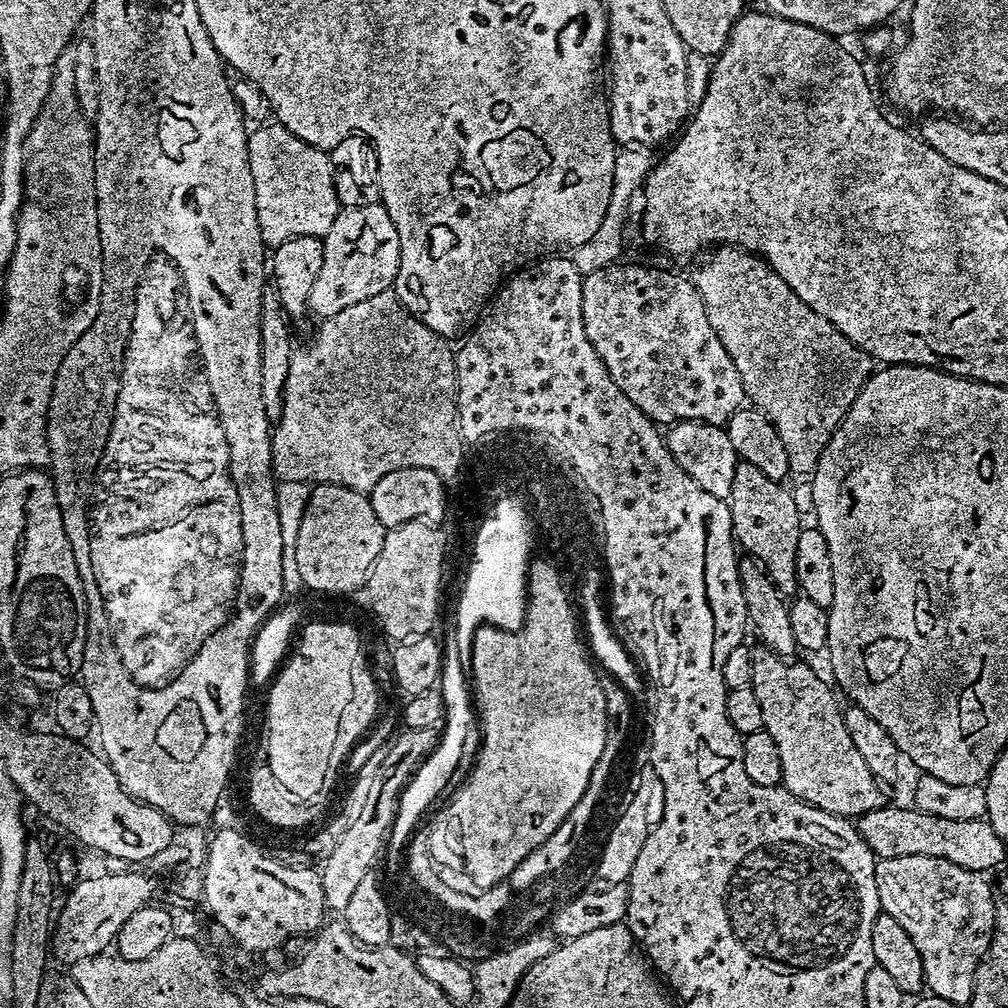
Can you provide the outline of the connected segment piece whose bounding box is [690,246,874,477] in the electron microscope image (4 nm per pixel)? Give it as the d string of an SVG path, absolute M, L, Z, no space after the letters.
M720 246L712 254L690 276L706 306L706 318L710 318L714 334L722 338L726 354L734 358L734 366L738 366L747 399L761 412L767 412L772 425L778 430L778 438L782 438L782 446L790 462L789 473L793 477L807 477L816 471L822 450L872 375L874 361L857 344L850 342L846 334L826 322L822 314L810 310L810 306L806 306L806 302L802 302L802 298L798 298L798 294L794 294L794 290L782 282L768 261L757 253L747 252L739 246Z

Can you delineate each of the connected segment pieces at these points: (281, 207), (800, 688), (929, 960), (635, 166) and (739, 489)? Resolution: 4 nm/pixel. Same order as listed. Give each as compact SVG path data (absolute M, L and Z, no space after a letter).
M271 122L248 133L248 161L254 177L254 202L262 242L275 250L282 242L299 236L323 237L340 212L338 194L332 185L329 153L290 134L283 124Z
M756 646L752 648L754 658L754 678L752 689L762 706L764 731L774 738L778 745L778 755L782 757L782 784L798 799L812 804L815 808L826 810L835 816L859 818L870 810L885 807L884 792L881 781L870 774L870 766L858 754L850 730L846 730L844 708L836 701L837 693L833 685L823 680L808 664L792 664L791 659L779 656L769 648Z
M914 854L910 858L877 859L876 862L876 885L883 915L895 918L902 925L902 930L910 934L922 958L924 988L931 995L946 998L946 1002L954 1002L957 1006L971 1005L976 971L990 946L996 925L998 900L993 885L991 888L984 880L987 879L981 873L954 866L954 862L946 862L946 858Z
M625 144L617 151L614 158L614 182L610 194L610 206L606 206L606 218L602 218L602 226L594 233L594 238L582 246L571 249L570 258L580 275L585 277L594 270L604 268L608 264L617 263L621 259L620 251L624 248L624 219L628 216L628 203L632 195L641 191L644 179L652 169L654 157L653 149L643 144Z
M740 462L734 470L734 490L730 490L730 498L726 503L732 515L732 535L737 545L743 551L744 548L748 551L745 553L754 558L763 568L770 582L774 582L779 592L792 594L797 591L794 558L798 555L798 534L802 521L800 521L800 508L796 505L795 498L784 487L781 481L766 478L766 474L762 474L762 470L757 470L755 466Z

